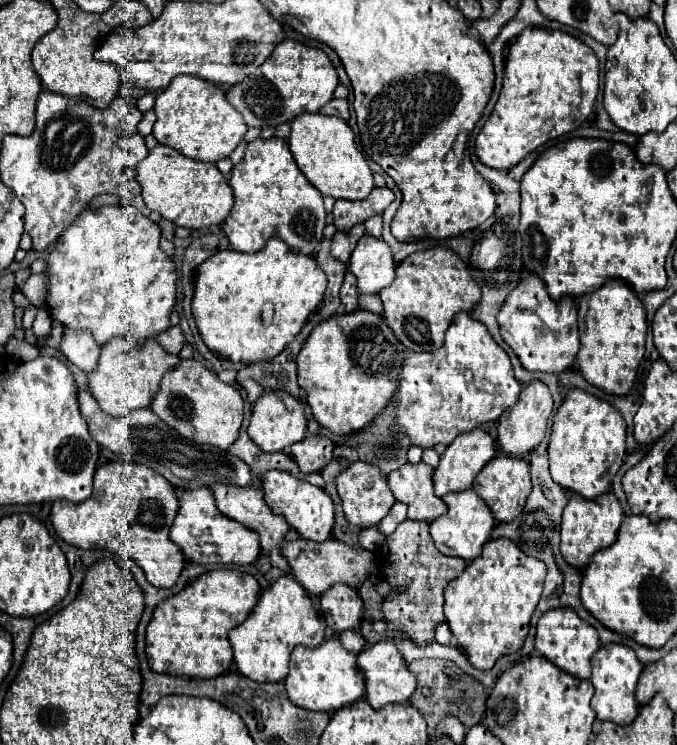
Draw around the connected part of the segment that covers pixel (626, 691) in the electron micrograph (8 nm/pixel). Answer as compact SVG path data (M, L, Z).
M619 643L601 645L595 651L595 655L591 657L591 667L593 667L591 683L595 687L595 695L593 695L591 705L597 713L597 719L613 721L619 725L629 725L637 717L637 711L639 711L637 701L635 701L635 687L637 687L637 679L641 675L641 669L643 669L635 651L625 647L625 645L619 645Z

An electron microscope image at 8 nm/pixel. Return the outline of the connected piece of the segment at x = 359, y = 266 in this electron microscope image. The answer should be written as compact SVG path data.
M363 235L351 255L349 271L357 277L359 293L379 293L395 281L395 259L391 255L391 247L381 239Z

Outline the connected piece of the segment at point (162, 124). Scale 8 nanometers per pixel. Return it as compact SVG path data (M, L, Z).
M177 75L169 83L169 87L161 95L157 95L153 111L157 115L157 121L153 125L153 137L159 143L169 145L183 155L199 161L215 163L229 157L243 141L247 131L247 123L241 113L235 111L231 103L227 103L225 91L219 85L199 79L195 75Z

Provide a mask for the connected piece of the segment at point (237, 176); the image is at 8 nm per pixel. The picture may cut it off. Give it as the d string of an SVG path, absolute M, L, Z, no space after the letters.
M271 137L251 141L243 161L233 167L229 185L233 189L235 205L221 229L235 251L255 253L271 237L279 237L305 255L315 253L325 227L323 195L299 171L285 139Z

